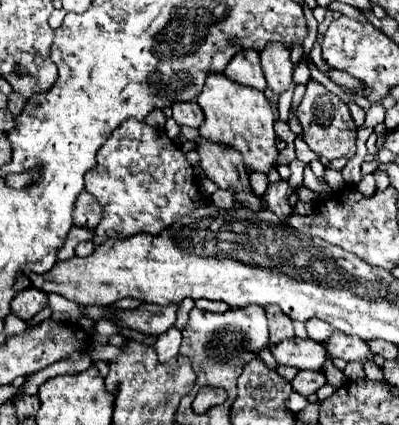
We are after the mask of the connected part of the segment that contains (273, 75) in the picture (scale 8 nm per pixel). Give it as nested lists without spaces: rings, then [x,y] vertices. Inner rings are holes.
[[[270,42],[264,52],[260,52],[260,58],[268,88],[272,88],[276,96],[282,96],[292,86],[294,66],[290,62],[290,50],[280,42]]]

